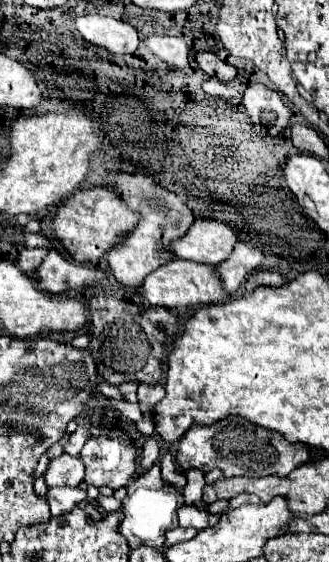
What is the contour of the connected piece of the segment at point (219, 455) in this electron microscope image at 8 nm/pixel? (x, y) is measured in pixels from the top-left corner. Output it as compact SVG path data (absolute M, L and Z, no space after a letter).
M225 417L213 425L191 425L191 429L179 441L177 465L181 469L197 467L203 473L221 469L225 477L267 477L289 475L299 465L311 459L311 449L301 443L289 443L281 433L253 425L245 417Z

